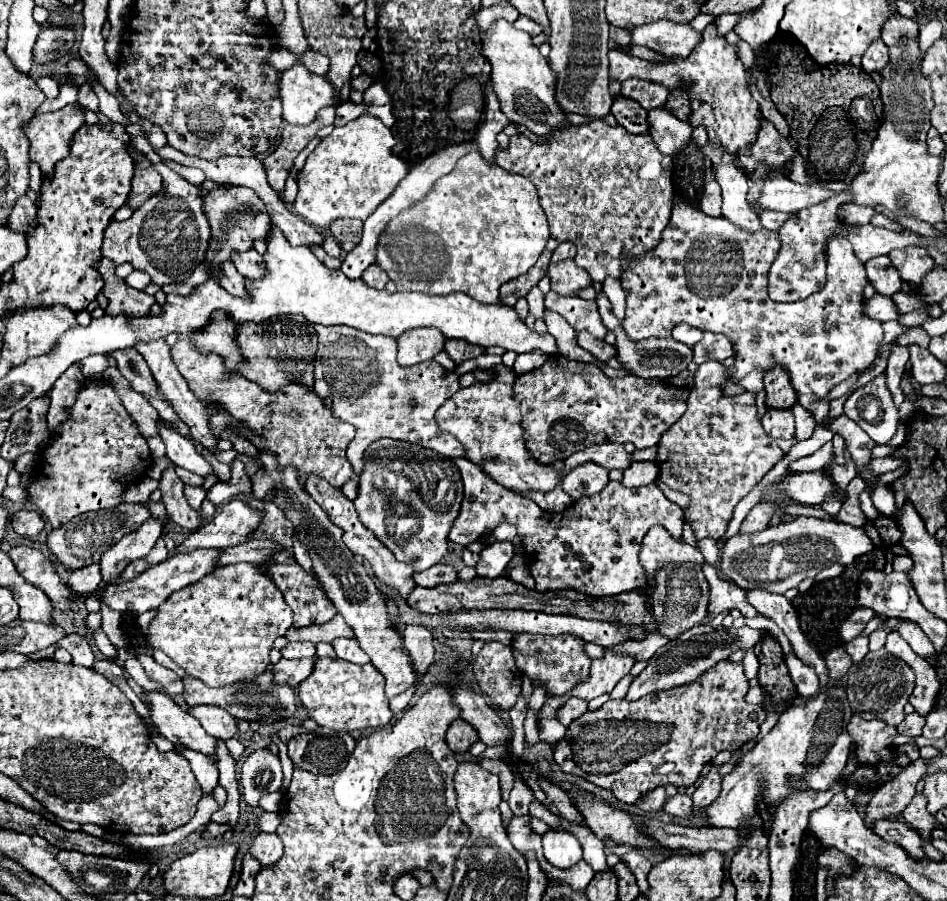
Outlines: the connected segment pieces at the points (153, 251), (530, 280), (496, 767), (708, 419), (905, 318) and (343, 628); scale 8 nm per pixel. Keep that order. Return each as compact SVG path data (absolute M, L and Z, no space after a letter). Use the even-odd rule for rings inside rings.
M154 164L154 170L164 180L160 194L148 198L140 206L140 210L136 210L126 222L112 220L106 226L102 256L114 260L116 264L130 262L136 270L150 274L152 282L164 286L172 282L182 282L204 260L210 226L202 212L202 196L196 186L186 182L164 164Z
M544 250L540 254L538 262L532 266L532 270L528 270L528 274L522 274L520 278L514 278L500 288L500 302L508 304L508 306L514 306L520 296L526 296L540 282L540 278L546 276L548 266L550 266L550 252Z
M484 758L484 760L482 760L482 766L498 774L498 778L500 778L500 788L502 788L502 800L508 800L508 794L510 794L510 790L512 790L512 782L514 782L514 772L512 772L510 764L504 762L504 760Z
M708 360L700 364L686 402L688 410L658 442L656 464L660 468L660 482L690 496L690 504L684 508L684 520L698 540L722 538L734 506L784 456L780 446L760 426L756 394L742 392L726 396L722 390L726 382L728 374L722 362Z
M912 311L905 315L902 315L899 318L900 324L904 324L904 326L908 327L917 327L922 326L925 321L928 319L928 313L924 311Z
M332 618L332 622L326 622L324 626L304 626L304 630L296 630L296 626L290 626L288 628L288 634L284 636L286 642L312 642L312 644L318 644L318 642L332 642L334 638L354 638L354 632L352 628L344 622L344 618Z

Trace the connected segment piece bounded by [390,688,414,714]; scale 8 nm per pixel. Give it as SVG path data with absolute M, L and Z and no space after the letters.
M410 688L410 690L406 690L404 694L396 696L394 700L390 700L390 710L392 710L394 714L400 714L400 712L404 712L404 710L408 708L408 704L412 702L412 696L414 696L414 688Z

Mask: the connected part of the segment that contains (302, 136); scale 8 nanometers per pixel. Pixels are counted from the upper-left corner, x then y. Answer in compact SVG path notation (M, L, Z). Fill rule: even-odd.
M332 104L332 106L326 106L324 110L320 110L316 120L308 126L288 124L282 132L282 138L280 138L280 144L276 146L276 150L262 160L268 182L278 194L282 194L282 190L284 190L284 182L288 178L288 172L292 170L292 162L298 156L298 152L306 148L306 144L316 136L316 132L320 128L330 126L334 122L336 106L338 104Z

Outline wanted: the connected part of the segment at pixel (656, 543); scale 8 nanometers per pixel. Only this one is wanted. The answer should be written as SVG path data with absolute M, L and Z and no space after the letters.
M652 526L644 536L642 550L640 550L640 564L644 566L644 572L648 578L646 586L640 588L640 592L648 594L648 600L650 600L656 570L660 570L660 566L668 566L668 564L678 566L686 562L704 564L704 556L698 548L682 540L674 540L662 526Z

